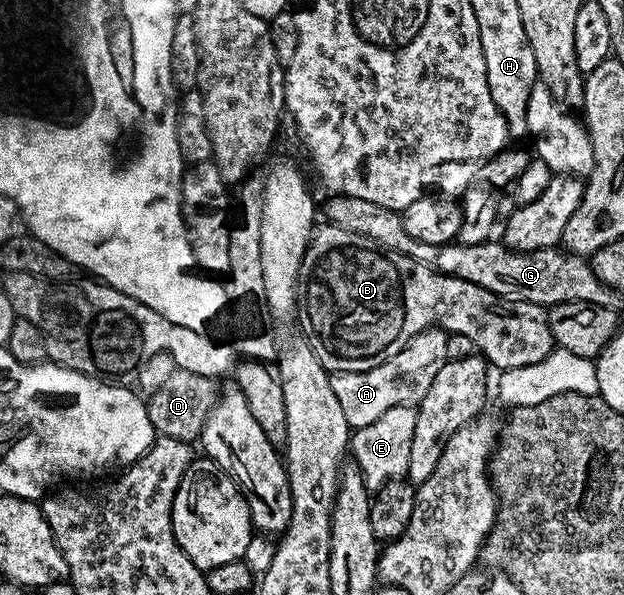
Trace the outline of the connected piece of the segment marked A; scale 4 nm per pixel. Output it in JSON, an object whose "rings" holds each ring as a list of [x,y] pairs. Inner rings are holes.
{"rings":[[[423,330],[402,350],[395,352],[395,356],[375,368],[363,372],[338,370],[330,373],[329,383],[343,408],[343,416],[347,416],[347,424],[351,428],[375,424],[387,408],[420,403],[421,398],[427,396],[427,388],[435,384],[435,376],[439,376],[439,368],[443,368],[447,360],[448,339],[449,335],[444,330]]]}

